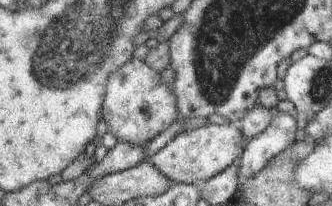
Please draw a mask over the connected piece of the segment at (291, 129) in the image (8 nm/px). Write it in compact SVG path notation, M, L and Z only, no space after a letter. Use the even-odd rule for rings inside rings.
M282 112L274 118L272 125L264 133L250 140L240 159L239 178L242 184L255 178L274 158L295 142L294 135L298 129L296 119L290 113Z

